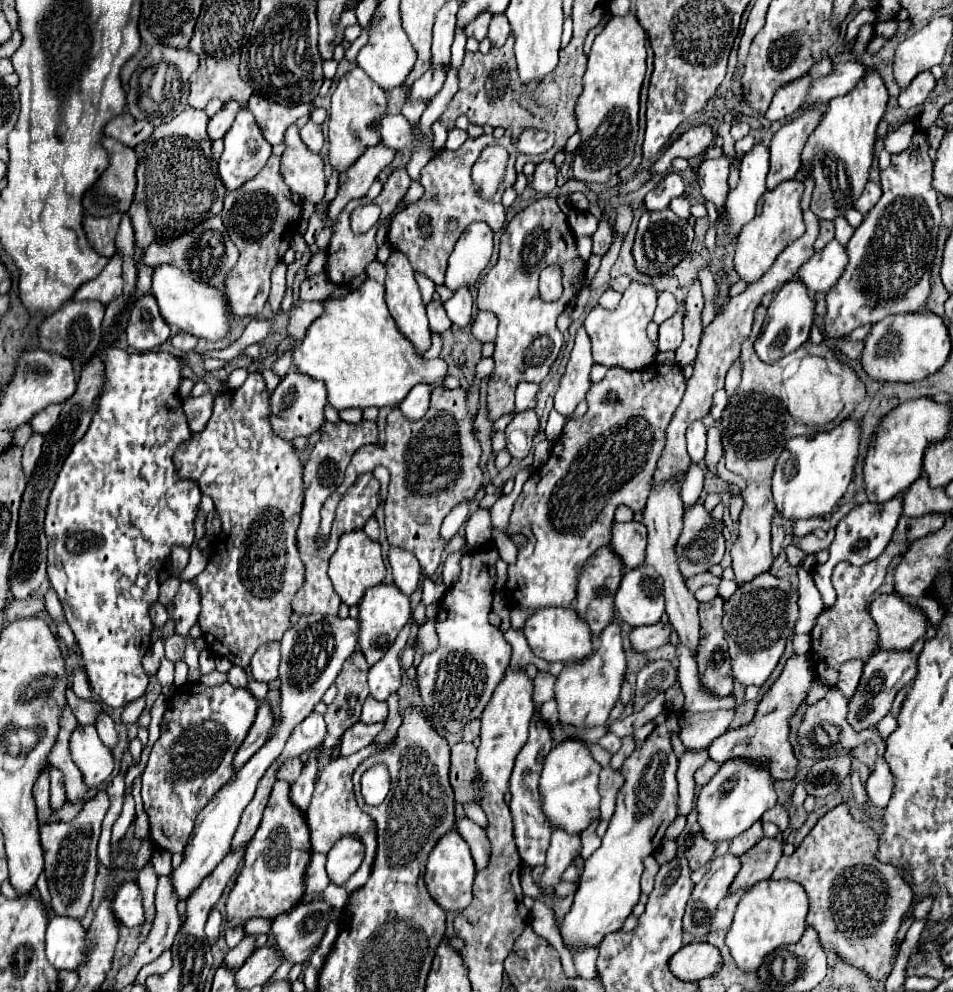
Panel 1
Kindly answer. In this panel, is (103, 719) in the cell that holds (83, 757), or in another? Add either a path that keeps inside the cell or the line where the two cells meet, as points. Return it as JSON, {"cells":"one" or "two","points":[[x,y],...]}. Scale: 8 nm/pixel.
{"cells":"two","points":[[95,724],[99,738],[104,739],[105,744],[112,749]]}

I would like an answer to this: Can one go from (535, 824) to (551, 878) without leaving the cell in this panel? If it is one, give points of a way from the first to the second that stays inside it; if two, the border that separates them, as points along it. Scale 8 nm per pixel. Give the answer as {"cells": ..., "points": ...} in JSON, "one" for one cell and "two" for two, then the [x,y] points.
{"cells":"two","points":[[545,865],[547,850],[549,849],[549,844],[551,841],[552,829]]}

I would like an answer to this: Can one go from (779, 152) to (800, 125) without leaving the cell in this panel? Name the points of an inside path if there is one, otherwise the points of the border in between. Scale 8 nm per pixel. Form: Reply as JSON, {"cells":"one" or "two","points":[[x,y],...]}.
{"cells":"one","points":[[783,142]]}

